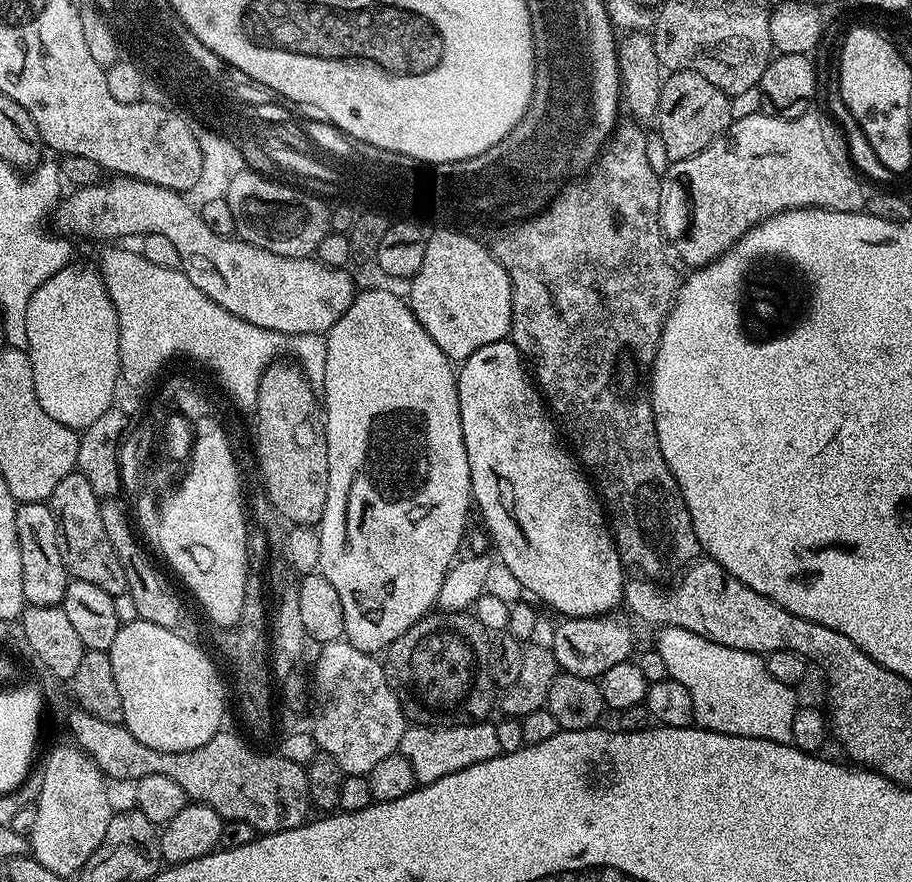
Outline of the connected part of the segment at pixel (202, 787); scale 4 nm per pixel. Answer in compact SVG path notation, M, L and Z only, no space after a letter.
M73 707L68 716L68 728L77 745L100 767L109 781L135 782L150 774L174 778L182 786L189 801L205 804L224 817L225 821L249 823L260 834L285 832L297 828L309 819L310 801L308 774L305 765L290 762L284 756L259 756L247 748L232 732L221 730L214 738L194 750L163 752L138 742L123 724L102 722L84 708Z

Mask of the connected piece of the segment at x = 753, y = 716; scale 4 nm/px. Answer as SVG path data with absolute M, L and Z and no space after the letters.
M664 626L654 641L669 677L682 686L694 701L694 721L701 728L742 738L766 738L770 742L792 744L794 714L798 707L789 685L770 678L763 655L734 650L713 640L702 638L684 628Z

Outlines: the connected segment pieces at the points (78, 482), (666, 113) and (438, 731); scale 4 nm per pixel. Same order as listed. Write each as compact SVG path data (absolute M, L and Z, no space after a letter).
M73 470L54 486L50 507L58 526L58 550L66 566L69 577L82 582L91 582L94 586L106 590L106 594L116 597L116 561L114 546L106 535L106 525L102 523L102 500L96 496L80 471Z
M674 72L663 77L655 123L660 124L660 144L669 161L685 160L698 154L728 129L733 121L729 99L718 86L706 82L702 74Z
M449 724L447 726L408 726L402 734L399 755L414 766L417 785L433 784L448 774L466 770L466 766L478 766L478 762L490 762L490 758L501 755L498 746L496 724Z

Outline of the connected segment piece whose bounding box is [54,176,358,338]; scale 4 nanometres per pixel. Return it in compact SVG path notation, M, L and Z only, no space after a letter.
M116 176L110 180L91 184L85 188L76 188L69 196L67 193L54 209L57 228L55 231L60 234L71 234L73 237L81 236L84 240L112 240L108 242L119 241L116 240L119 236L143 238L150 234L166 234L166 238L170 238L170 243L178 249L180 271L187 274L190 282L194 282L194 286L198 286L202 294L206 294L214 302L230 310L230 314L254 326L283 332L289 338L328 333L334 322L338 322L338 318L346 314L346 310L351 306L358 288L357 285L352 285L352 280L344 268L331 268L312 256L290 258L274 254L270 250L255 248L245 240L214 234L214 230L210 230L210 226L202 222L199 211L187 195L131 176Z

